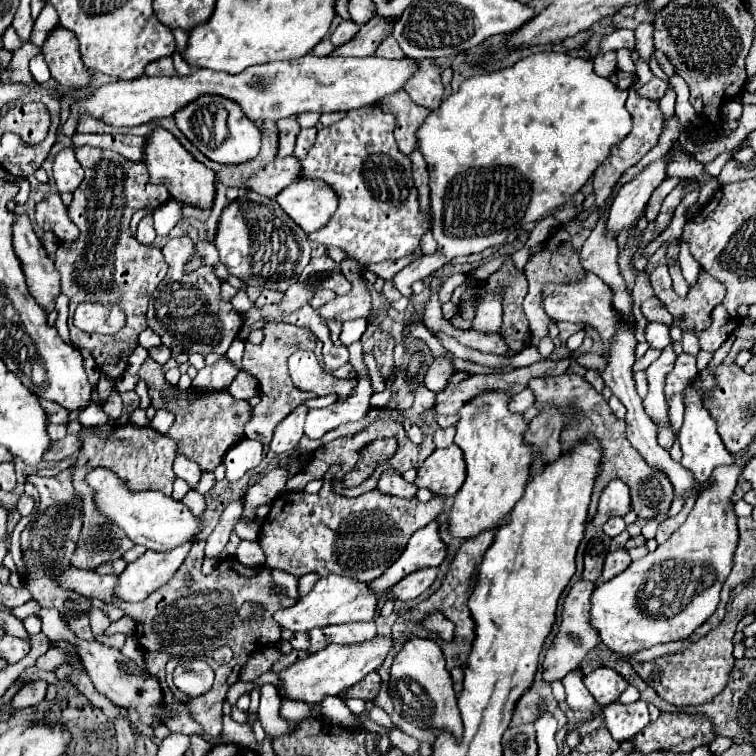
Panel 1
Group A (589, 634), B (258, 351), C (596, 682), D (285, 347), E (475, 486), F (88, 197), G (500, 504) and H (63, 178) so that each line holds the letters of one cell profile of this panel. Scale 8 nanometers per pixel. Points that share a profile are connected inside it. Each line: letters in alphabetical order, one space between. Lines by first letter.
A
B D
C
E G
F
H

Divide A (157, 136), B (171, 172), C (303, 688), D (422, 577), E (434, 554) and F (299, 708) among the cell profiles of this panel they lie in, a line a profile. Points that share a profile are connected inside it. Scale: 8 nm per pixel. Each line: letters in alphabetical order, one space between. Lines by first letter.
A B
C
D
E
F

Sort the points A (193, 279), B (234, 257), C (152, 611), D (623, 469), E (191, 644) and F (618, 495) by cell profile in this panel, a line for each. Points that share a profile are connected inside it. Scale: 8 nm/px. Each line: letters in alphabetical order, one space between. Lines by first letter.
A
B
C E
D
F

